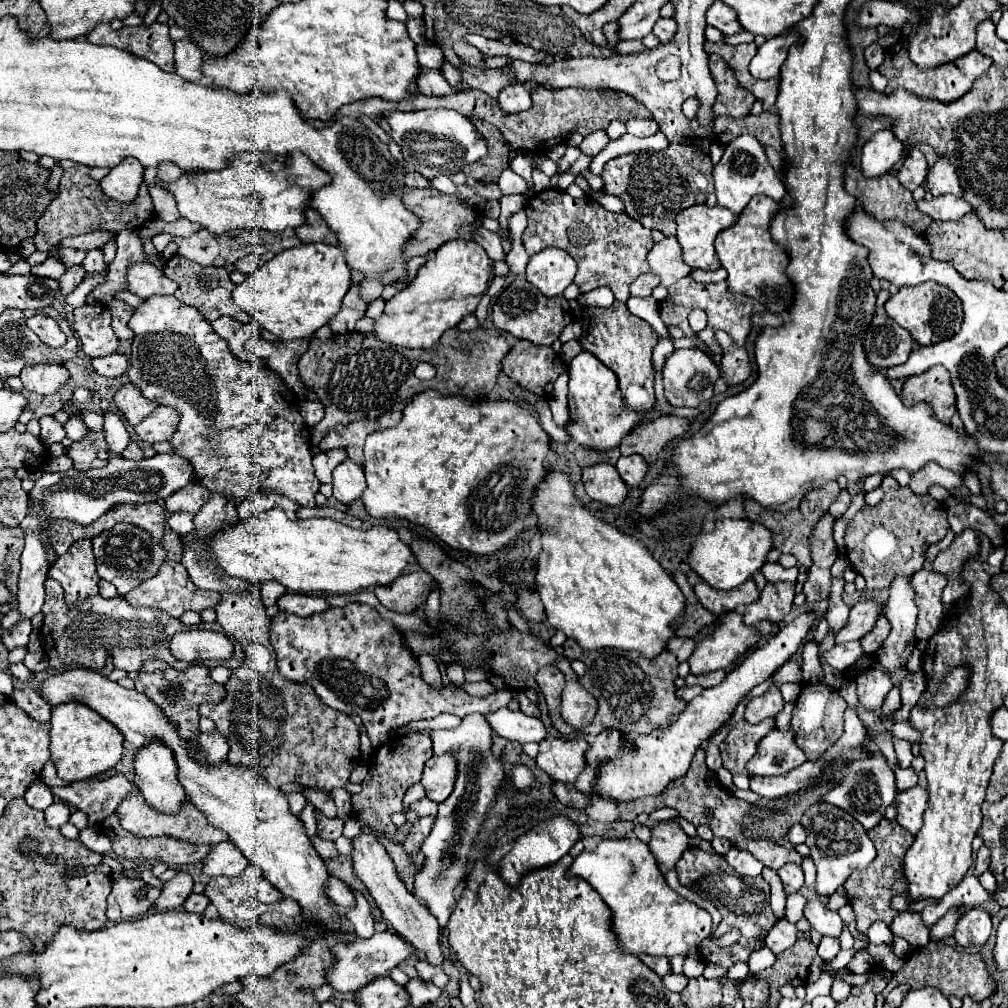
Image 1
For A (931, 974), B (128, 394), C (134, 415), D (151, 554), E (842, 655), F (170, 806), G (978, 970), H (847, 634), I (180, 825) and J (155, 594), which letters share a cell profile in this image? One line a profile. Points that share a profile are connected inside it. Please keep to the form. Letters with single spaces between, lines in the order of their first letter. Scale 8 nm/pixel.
A G
B C
D
E
F
H
I
J

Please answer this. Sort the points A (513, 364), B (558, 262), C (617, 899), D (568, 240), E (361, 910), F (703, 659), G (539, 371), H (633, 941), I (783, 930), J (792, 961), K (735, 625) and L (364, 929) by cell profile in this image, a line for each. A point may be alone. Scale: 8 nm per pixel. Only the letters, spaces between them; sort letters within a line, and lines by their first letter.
A G
B
C H
D
E L
F K
I
J

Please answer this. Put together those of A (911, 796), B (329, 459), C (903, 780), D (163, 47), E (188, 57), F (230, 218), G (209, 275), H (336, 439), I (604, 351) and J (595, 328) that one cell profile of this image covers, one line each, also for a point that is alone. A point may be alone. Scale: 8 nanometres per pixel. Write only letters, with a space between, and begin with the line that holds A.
A
B
C
D
E
F
G
H
I J

